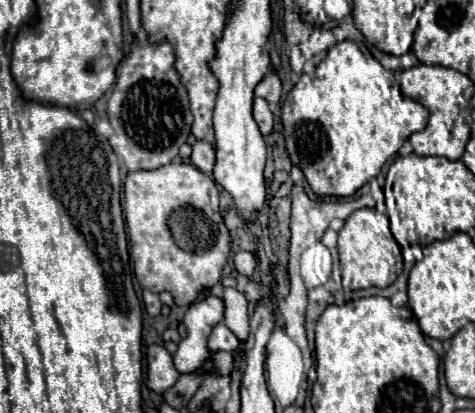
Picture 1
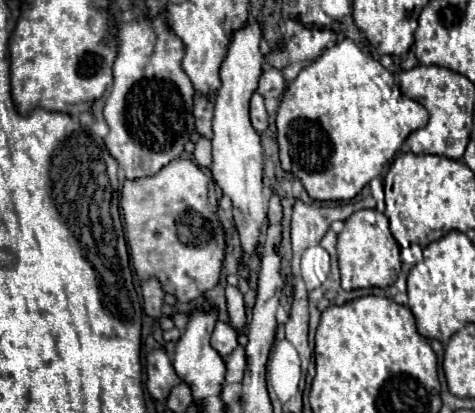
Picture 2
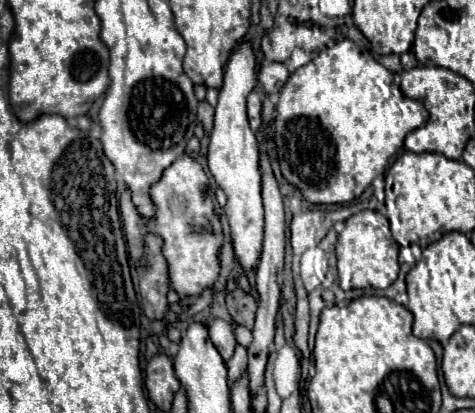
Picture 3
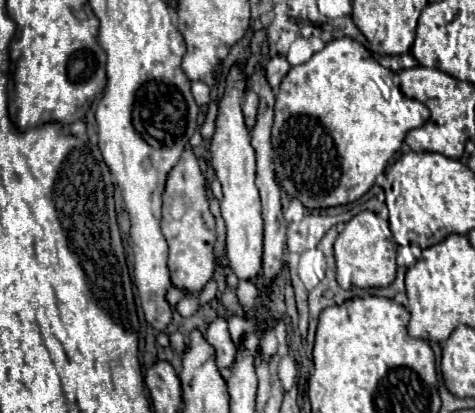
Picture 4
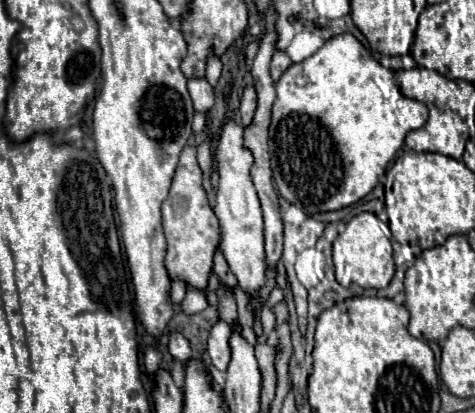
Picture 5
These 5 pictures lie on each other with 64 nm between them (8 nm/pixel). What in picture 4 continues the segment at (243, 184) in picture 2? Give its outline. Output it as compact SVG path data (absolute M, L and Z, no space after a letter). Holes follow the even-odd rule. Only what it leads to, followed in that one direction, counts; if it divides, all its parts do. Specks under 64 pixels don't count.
M232 68L228 74L226 94L218 106L216 132L212 136L212 158L210 164L222 184L222 202L220 214L226 222L226 256L230 268L240 280L254 280L262 274L262 212L260 212L260 194L254 184L256 178L256 156L250 144L248 128L242 116L242 98L246 90L246 80L242 70Z

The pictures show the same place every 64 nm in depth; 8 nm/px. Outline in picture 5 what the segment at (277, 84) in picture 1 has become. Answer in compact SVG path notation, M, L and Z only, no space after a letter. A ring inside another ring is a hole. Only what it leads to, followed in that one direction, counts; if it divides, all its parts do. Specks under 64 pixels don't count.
M276 50L276 52L274 52L272 64L270 64L270 72L272 72L274 82L282 76L282 72L284 72L290 64L292 64L292 60L290 60L290 56L288 56L286 52L282 52L282 50Z

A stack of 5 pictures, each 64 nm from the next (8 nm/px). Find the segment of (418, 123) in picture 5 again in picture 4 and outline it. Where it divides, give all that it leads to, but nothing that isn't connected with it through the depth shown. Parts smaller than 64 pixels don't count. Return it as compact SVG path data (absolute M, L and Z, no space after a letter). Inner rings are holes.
M348 36L328 42L306 64L290 68L276 96L272 126L274 172L286 194L310 210L320 210L350 204L374 186L376 178L386 170L388 160L402 148L406 134L428 120L428 108L404 96L392 78L394 72L380 66L360 42Z

